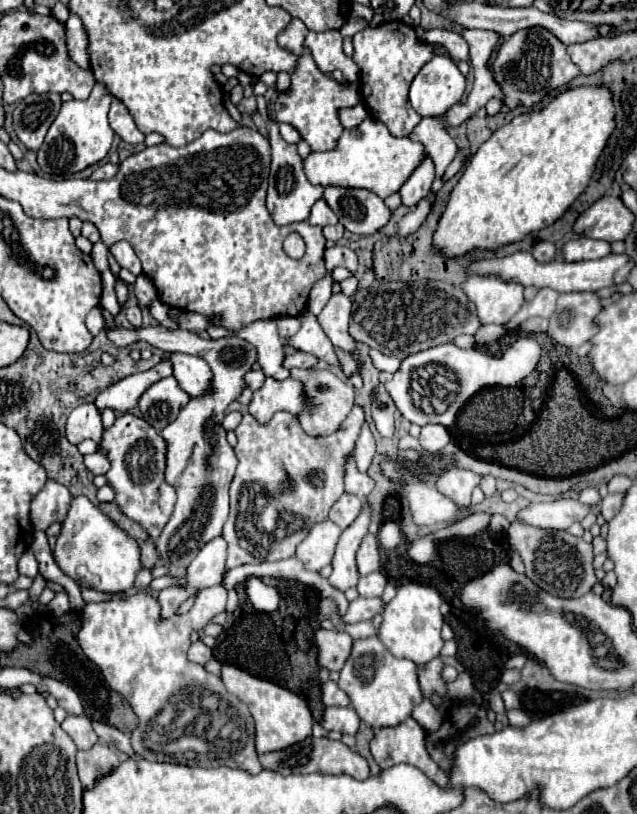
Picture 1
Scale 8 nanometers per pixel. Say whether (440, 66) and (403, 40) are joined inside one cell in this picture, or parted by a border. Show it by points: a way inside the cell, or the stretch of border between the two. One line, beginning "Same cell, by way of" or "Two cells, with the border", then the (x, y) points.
Two cells, with the border (422, 118), (413, 109), (408, 92), (415, 75), (423, 68), (423, 65), (426, 65), (436, 55)

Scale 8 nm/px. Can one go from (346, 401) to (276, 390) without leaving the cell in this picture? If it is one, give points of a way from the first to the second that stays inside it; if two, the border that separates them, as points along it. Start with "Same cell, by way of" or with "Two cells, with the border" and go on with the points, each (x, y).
Two cells, with the border (290, 376), (303, 382), (307, 397), (309, 398), (310, 409), (301, 413), (298, 420)

